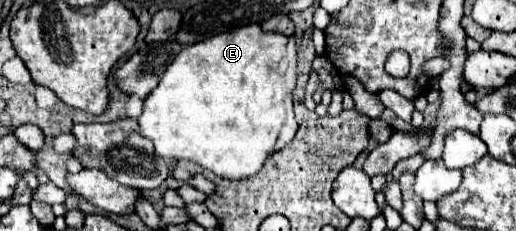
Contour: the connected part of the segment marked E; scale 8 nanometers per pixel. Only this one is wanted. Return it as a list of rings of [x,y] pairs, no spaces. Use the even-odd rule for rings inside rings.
[[[251,23],[251,25],[243,25],[237,29],[231,29],[229,33],[219,33],[211,39],[193,43],[189,47],[185,47],[175,61],[169,65],[169,69],[165,71],[165,75],[161,77],[159,85],[149,93],[149,97],[145,99],[145,109],[139,117],[139,133],[147,139],[151,139],[155,143],[155,151],[163,157],[163,159],[189,159],[195,161],[197,165],[201,165],[207,171],[213,171],[221,177],[229,177],[229,179],[241,179],[241,177],[251,177],[251,173],[257,173],[263,165],[263,161],[283,149],[289,141],[293,141],[295,131],[297,131],[297,121],[293,115],[293,89],[295,89],[295,81],[297,81],[297,49],[295,49],[295,41],[293,37],[287,37],[283,33],[277,31],[263,31],[259,24]]]

